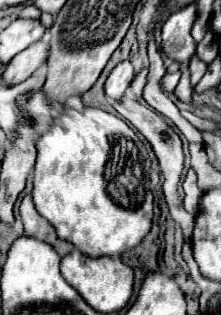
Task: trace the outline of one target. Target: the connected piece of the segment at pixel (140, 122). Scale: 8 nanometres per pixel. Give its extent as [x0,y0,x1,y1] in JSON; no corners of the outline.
[111,95,195,241]

